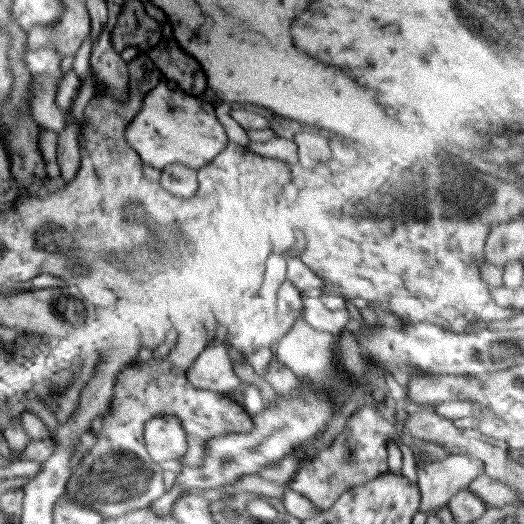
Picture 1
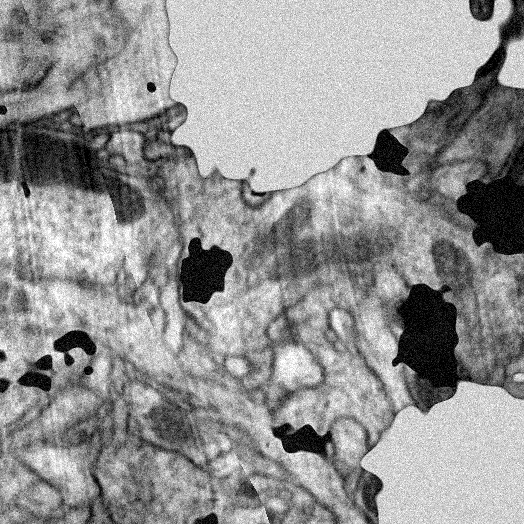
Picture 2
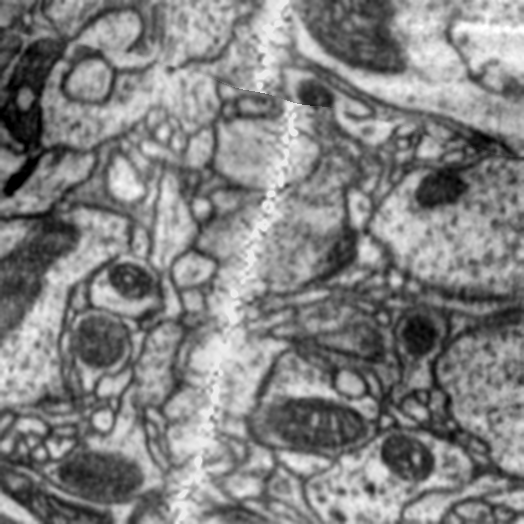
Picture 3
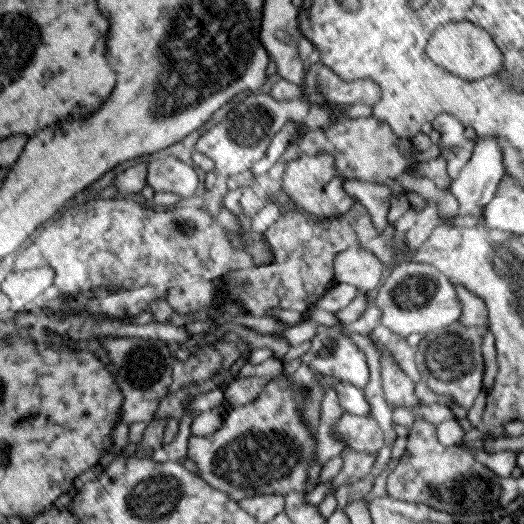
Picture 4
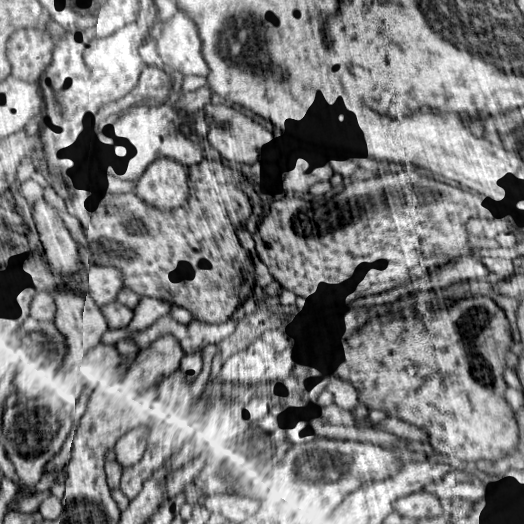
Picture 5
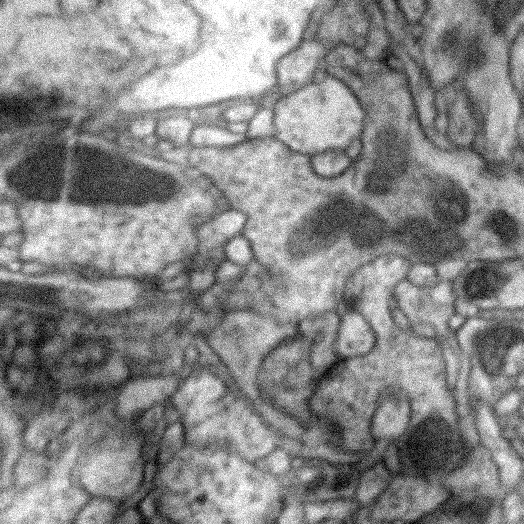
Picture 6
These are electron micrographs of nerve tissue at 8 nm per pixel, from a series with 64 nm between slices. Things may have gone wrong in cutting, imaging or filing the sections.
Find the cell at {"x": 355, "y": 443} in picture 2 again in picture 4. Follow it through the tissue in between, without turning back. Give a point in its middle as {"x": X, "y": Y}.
{"x": 352, "y": 401}

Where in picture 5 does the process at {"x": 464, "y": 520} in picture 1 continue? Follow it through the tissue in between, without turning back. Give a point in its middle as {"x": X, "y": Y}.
{"x": 421, "y": 505}

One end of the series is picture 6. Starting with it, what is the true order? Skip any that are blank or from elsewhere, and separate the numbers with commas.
6, 1, 2, 5, 3, 4

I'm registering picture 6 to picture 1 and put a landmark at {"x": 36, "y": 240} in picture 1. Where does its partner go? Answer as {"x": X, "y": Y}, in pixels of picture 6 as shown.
{"x": 465, "y": 211}

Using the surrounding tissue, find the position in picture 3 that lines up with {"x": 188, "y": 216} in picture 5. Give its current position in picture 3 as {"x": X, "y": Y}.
{"x": 304, "y": 194}

